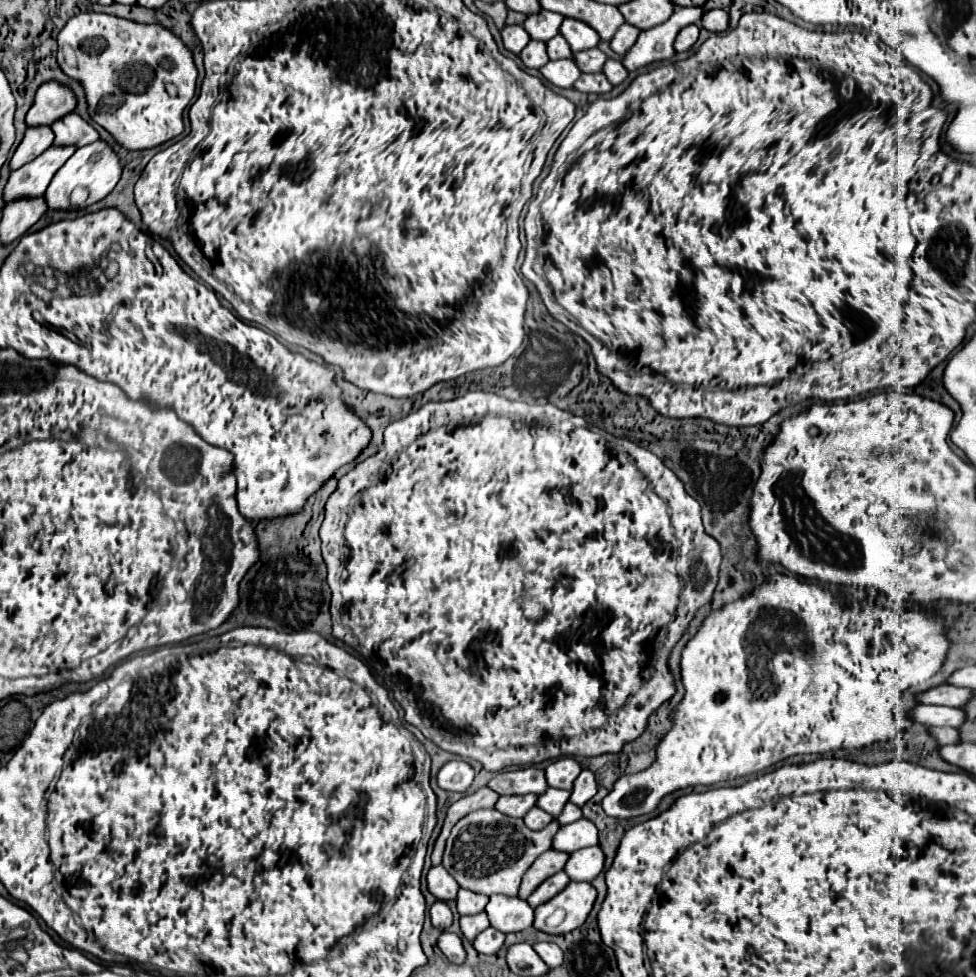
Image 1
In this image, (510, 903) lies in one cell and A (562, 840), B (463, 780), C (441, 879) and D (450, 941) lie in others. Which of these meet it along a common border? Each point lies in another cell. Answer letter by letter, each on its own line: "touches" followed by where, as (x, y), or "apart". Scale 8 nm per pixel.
A: apart
B: apart
C: apart
D: apart

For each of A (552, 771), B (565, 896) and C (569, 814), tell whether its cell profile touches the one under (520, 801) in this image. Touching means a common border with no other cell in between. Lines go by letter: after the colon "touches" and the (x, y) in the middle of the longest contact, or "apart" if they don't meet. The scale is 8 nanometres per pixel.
A: apart
B: apart
C: apart

